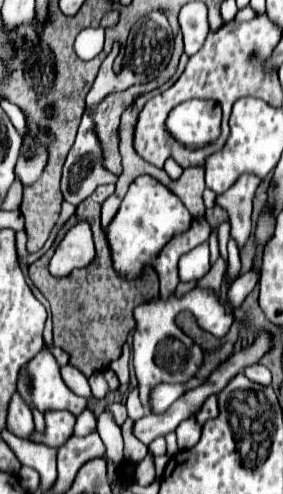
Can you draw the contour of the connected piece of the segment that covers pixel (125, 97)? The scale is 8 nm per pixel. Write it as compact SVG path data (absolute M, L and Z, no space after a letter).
M157 81L147 83L147 85L129 87L129 91L109 95L109 99L103 99L101 107L97 107L95 123L97 123L97 133L99 133L99 139L103 143L103 151L105 151L105 167L109 167L109 171L113 171L113 173L123 171L121 155L119 155L119 121L121 121L123 111L139 95L153 91L155 87L157 87Z

